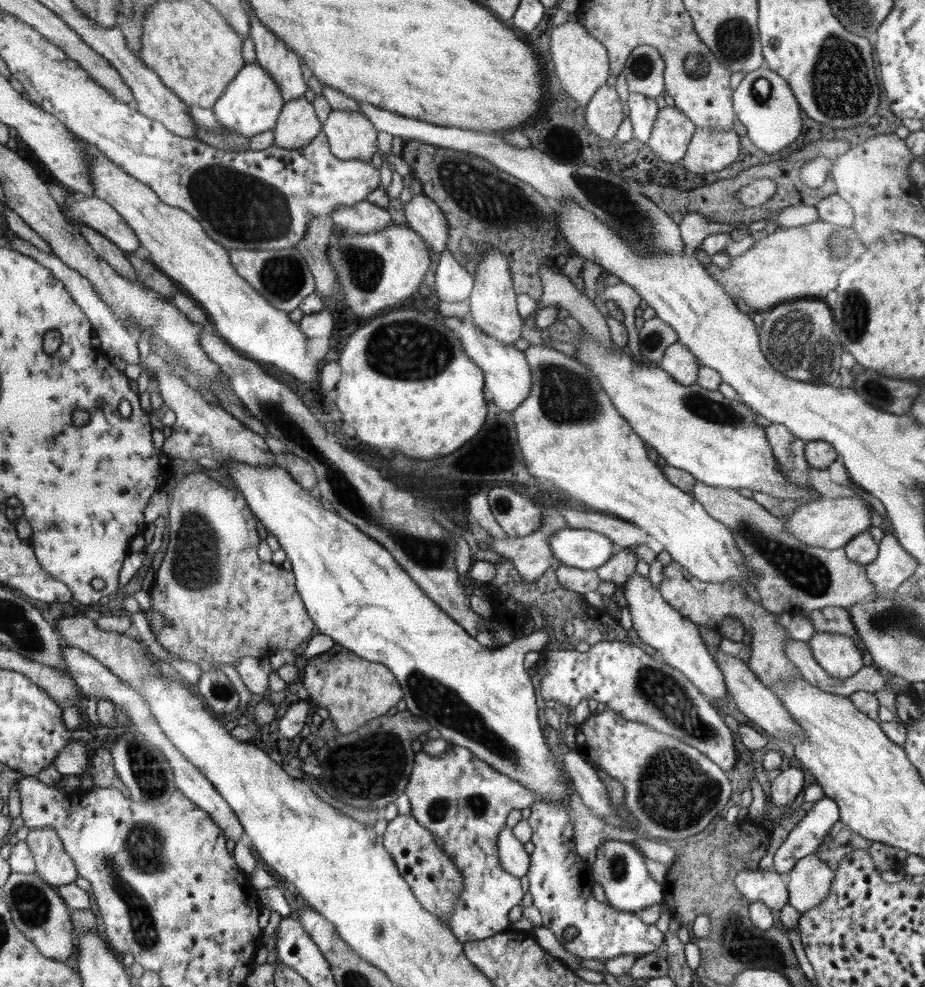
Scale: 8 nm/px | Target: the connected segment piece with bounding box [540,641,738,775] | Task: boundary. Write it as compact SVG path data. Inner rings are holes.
M598 642L590 645L586 652L577 651L574 648L558 650L544 649L541 652L540 663L546 667L546 674L542 678L541 690L542 698L548 703L560 702L565 707L568 706L569 714L574 714L574 708L582 700L596 700L606 704L606 709L612 710L614 714L622 716L624 720L640 722L646 724L658 732L670 734L686 744L690 744L705 754L712 762L715 762L725 773L731 774L738 762L738 750L732 730L726 725L722 713L717 706L703 695L694 686L688 677L684 676L673 666L666 664L659 657L655 658L648 655L644 650L626 642Z

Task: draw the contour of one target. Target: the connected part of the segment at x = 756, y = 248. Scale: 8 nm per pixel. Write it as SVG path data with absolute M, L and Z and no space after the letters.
M818 220L802 226L777 228L742 255L734 257L728 267L718 267L712 261L708 265L701 264L730 298L742 298L755 312L766 312L796 298L826 296L838 286L841 273L866 250L852 228Z

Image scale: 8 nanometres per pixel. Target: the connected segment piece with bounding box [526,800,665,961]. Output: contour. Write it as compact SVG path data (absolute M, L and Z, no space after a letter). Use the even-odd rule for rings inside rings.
M536 800L530 805L530 811L527 821L531 826L531 842L536 848L529 855L531 864L526 876L530 879L529 891L533 906L540 911L542 917L542 927L550 928L564 948L586 960L608 961L615 956L634 954L639 957L656 951L665 935L656 925L646 924L634 912L618 911L593 897L591 887L595 881L590 877L589 865L576 854L574 825L566 814L568 808L564 804L546 804Z

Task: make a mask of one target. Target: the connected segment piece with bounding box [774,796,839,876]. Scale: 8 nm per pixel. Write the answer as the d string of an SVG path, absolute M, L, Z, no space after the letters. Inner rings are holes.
M824 796L792 827L788 839L774 856L774 870L786 875L804 856L812 855L823 836L839 819L839 808L834 800Z

